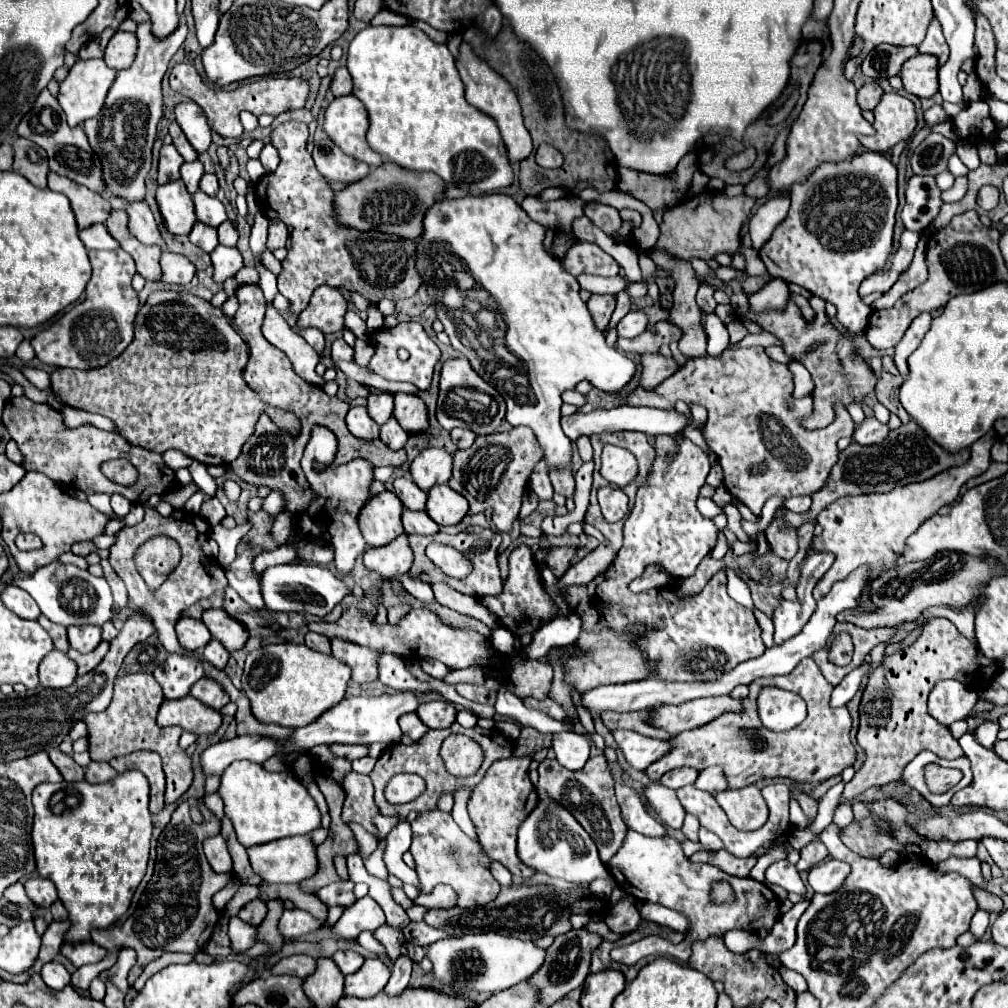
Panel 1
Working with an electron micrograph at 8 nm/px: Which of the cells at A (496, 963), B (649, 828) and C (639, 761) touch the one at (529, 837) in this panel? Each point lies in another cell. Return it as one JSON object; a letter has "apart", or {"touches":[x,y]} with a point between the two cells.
{"A":"apart","B":"apart","C":"apart"}

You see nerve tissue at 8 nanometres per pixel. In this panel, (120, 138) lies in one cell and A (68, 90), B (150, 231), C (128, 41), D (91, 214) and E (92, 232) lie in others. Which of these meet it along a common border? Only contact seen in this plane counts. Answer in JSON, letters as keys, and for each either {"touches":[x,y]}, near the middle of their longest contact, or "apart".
{"A":{"touches":[104,101]},"B":{"touches":[134,203]},"C":{"touches":[135,54]},"D":{"touches":[105,198]},"E":"apart"}

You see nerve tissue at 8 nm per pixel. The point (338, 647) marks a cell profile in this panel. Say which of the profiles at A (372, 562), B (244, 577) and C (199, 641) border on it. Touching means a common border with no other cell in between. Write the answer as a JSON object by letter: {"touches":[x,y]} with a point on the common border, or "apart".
{"A":"apart","B":"apart","C":"apart"}

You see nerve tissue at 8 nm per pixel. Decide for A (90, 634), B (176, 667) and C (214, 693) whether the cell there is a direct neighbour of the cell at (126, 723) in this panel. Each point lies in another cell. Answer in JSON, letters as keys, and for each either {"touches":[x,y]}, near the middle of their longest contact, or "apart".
{"A":"apart","B":{"touches":[159,685]},"C":"apart"}

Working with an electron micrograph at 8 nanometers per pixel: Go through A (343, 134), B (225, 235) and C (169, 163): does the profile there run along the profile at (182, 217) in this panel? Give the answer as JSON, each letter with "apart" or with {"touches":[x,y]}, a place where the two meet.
{"A":"apart","B":"apart","C":{"touches":[170,181]}}

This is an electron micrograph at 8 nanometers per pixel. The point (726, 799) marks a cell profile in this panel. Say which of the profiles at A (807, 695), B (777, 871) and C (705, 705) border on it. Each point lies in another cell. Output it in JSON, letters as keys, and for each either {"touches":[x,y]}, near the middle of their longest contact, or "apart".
{"A":{"touches":[743,786]},"B":"apart","C":"apart"}

